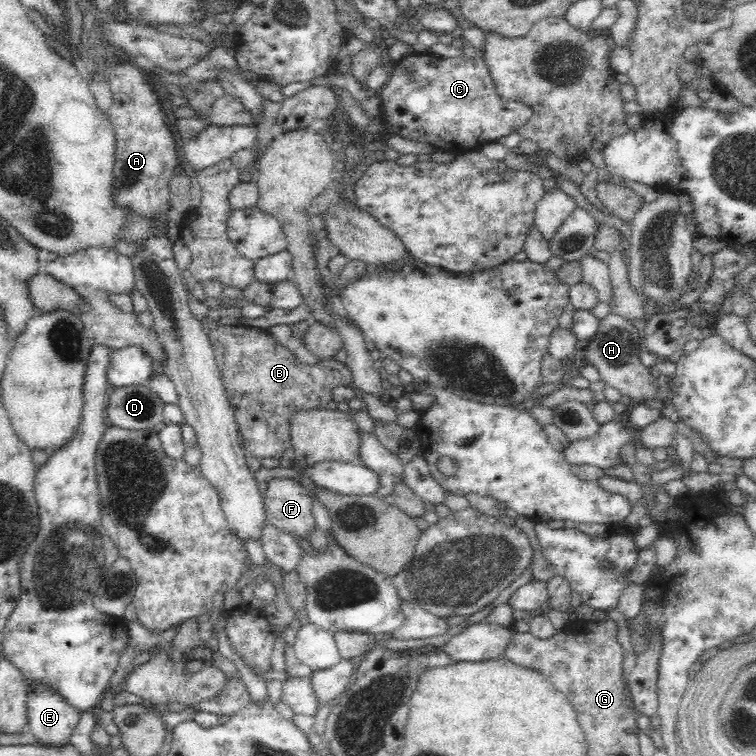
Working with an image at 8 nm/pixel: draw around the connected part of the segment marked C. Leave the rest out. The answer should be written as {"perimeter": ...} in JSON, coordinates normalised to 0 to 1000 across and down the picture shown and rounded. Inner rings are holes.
{"perimeter":[[[553,67],[522,83],[516,106],[497,119],[497,126],[504,132],[503,149],[507,165],[519,179],[566,188],[577,198],[591,200],[602,206],[622,198],[635,200],[636,193],[689,169],[702,155],[702,143],[696,138],[667,134],[659,128],[638,73],[623,79],[615,73],[586,77],[570,69]]]}

